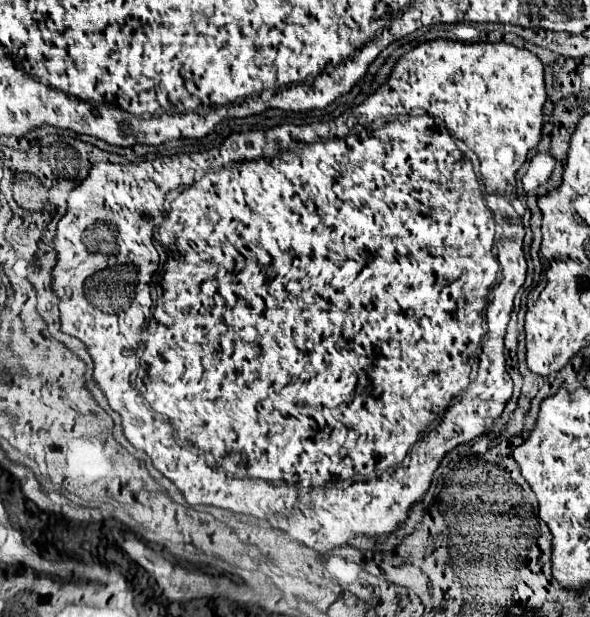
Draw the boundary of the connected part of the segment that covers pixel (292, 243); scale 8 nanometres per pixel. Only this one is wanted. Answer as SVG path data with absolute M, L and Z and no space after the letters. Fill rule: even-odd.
M437 39L437 41L427 41L425 45L405 53L399 57L399 61L395 63L391 75L385 79L385 83L379 87L379 93L371 93L361 105L355 105L351 111L345 111L341 115L341 119L333 119L333 121L317 121L313 119L311 123L281 123L281 125L249 125L247 119L243 117L237 117L237 119L227 119L225 123L221 123L217 127L217 131L211 131L207 133L203 139L199 139L199 143L195 141L185 141L185 151L179 151L175 155L165 155L165 157L159 157L155 161L143 161L143 163L137 163L137 165L117 165L117 163L97 163L91 167L89 175L85 181L81 181L71 193L69 193L69 199L67 199L67 213L63 215L63 219L59 221L57 225L57 235L55 235L55 251L57 251L57 263L55 263L55 269L53 269L53 279L51 279L51 289L55 291L55 295L59 297L59 317L61 317L61 331L67 333L67 335L73 335L77 337L79 341L85 343L87 347L87 353L91 355L93 359L93 381L101 387L109 407L121 415L121 427L123 427L123 435L127 437L127 441L135 447L135 449L141 449L145 451L151 461L153 461L153 467L163 475L167 477L173 487L177 487L181 493L183 493L183 501L187 505L183 507L191 507L195 511L205 511L209 515L213 515L215 519L221 517L221 511L232 511L227 513L235 513L235 515L249 515L249 517L255 517L257 521L263 521L263 527L271 527L271 529L279 529L279 533L287 533L289 537L297 539L299 543L319 551L319 553L325 553L325 551L331 551L335 547L343 547L347 545L347 541L355 535L363 535L363 537L373 537L377 539L379 543L384 543L387 537L393 533L398 527L406 522L409 511L415 503L419 503L423 499L423 495L427 493L429 485L431 485L431 477L435 473L443 457L455 449L459 444L467 443L473 440L473 437L477 435L483 435L487 433L487 419L497 419L501 413L503 413L503 407L505 403L511 399L511 387L513 387L513 381L507 373L507 361L505 361L505 345L503 345L503 337L505 337L505 331L507 331L507 323L509 323L509 317L514 308L514 298L523 285L526 274L527 274L527 259L525 259L525 253L523 253L523 237L525 237L525 229L523 229L523 221L521 217L515 213L513 205L503 205L505 195L503 193L515 193L515 173L517 169L525 163L527 159L527 153L531 149L537 147L537 143L541 141L541 127L543 127L543 103L545 103L545 81L543 81L543 63L539 61L537 55L533 55L531 51L527 49L517 49L513 45L507 45L507 43L459 43L459 41L449 41L449 39ZM463 143L473 149L481 161L481 167L479 167L479 173L485 181L485 189L487 193L493 193L489 203L491 203L491 209L495 213L495 219L489 211L489 207L485 205L485 197L483 197L483 185L479 183L477 179L477 173L475 173L475 167L473 165L467 165L467 161L463 161ZM167 197L167 205L165 205L165 213L167 213L167 221L163 221L163 201ZM163 221L157 229L157 243L161 247L161 251L167 255L167 261L163 265L163 273L159 277L159 293L155 297L155 305L153 305L151 312L151 273L155 273L155 261L159 261L159 249L155 245L155 237L153 237L153 229L157 227L157 223ZM479 357L479 373L477 373L477 379L473 383L469 383L469 373L473 369L473 363L477 361ZM463 383L469 383L469 387L463 391ZM175 441L179 441L179 445L193 445L195 451L199 451L199 457L201 461L205 463L199 463L199 465L185 465L183 471L185 473L175 473ZM409 455L409 463L407 465L401 465L403 459Z

